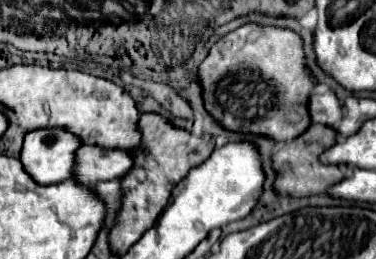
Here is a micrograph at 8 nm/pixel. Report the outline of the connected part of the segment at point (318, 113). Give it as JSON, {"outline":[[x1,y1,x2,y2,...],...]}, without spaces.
{"outline":[[317,85,309,99,309,111,313,113,313,123,335,125,343,119,343,101,329,85]]}

